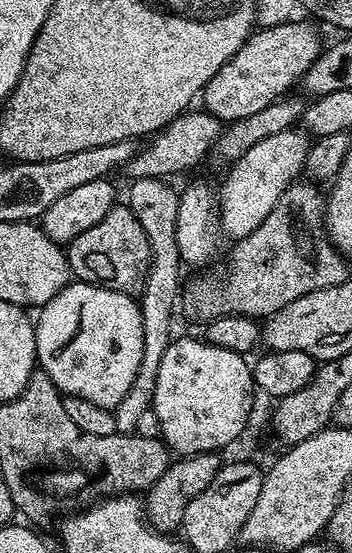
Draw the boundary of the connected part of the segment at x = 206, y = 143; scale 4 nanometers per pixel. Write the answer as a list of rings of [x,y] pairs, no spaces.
[[[187,109],[176,116],[162,130],[154,132],[147,147],[139,146],[134,156],[126,162],[125,174],[130,174],[131,180],[135,179],[165,179],[170,175],[178,175],[181,171],[190,171],[193,167],[208,159],[214,150],[214,142],[223,133],[224,124],[215,115],[210,115],[205,109]]]

